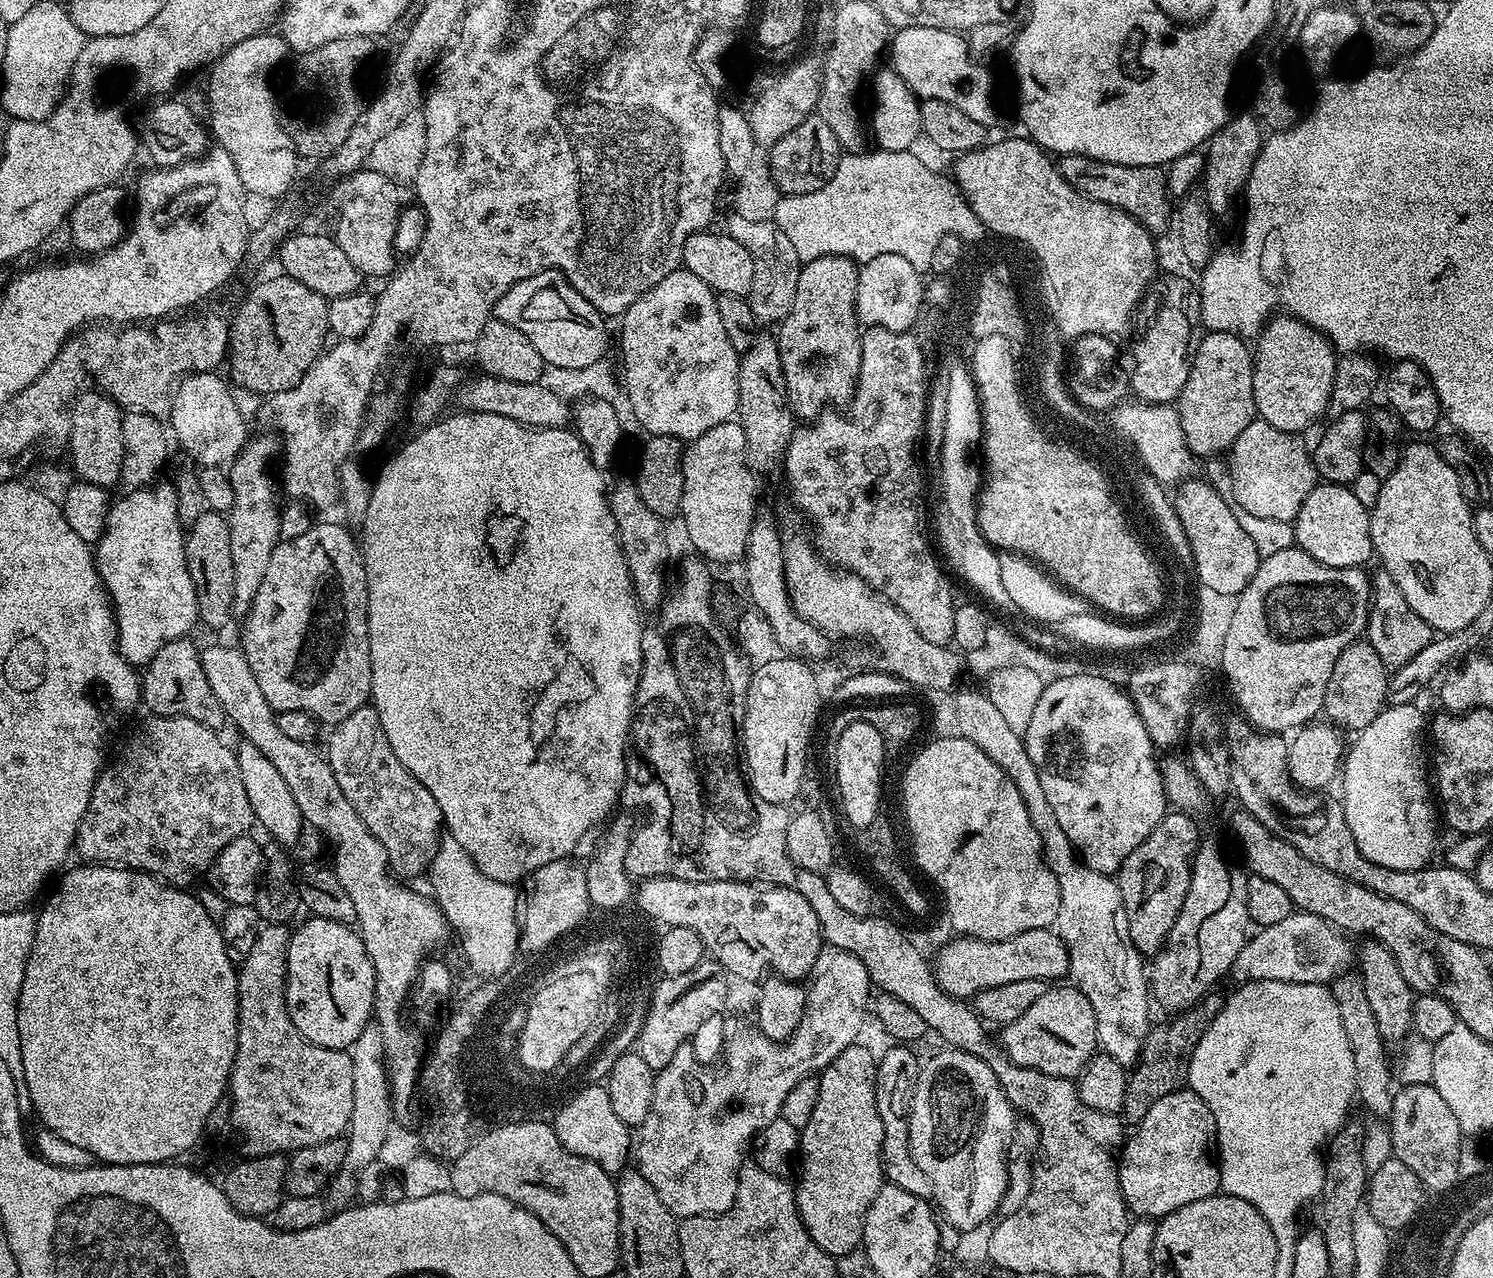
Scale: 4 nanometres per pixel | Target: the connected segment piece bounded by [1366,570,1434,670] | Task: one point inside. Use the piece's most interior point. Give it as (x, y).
(1397, 634)

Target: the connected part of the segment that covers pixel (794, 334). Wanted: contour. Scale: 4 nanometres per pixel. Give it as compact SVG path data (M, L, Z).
M819 256L807 261L798 274L798 290L790 314L778 325L778 345L785 390L793 413L811 422L829 406L852 403L860 380L862 325L856 319L857 261L849 256Z

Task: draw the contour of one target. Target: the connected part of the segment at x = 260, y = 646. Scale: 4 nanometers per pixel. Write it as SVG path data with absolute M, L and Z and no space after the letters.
M313 523L306 534L298 538L281 540L270 554L270 566L266 566L266 574L262 577L262 586L258 586L258 594L254 594L254 602L247 616L243 617L244 641L242 647L246 654L246 662L250 662L250 670L254 670L254 678L258 678L258 686L262 686L262 694L266 694L266 702L277 713L286 710L302 710L315 716L317 721L335 726L342 723L354 710L365 707L372 694L372 671L370 670L370 638L368 637L368 583L364 569L364 557L361 549L352 541L352 536L340 524Z

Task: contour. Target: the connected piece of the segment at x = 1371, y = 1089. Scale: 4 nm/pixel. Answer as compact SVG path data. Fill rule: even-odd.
M1356 974L1338 976L1330 987L1334 994L1334 1002L1338 1002L1338 1014L1342 1014L1342 1027L1346 1029L1346 1038L1350 1038L1350 1050L1354 1054L1356 1071L1356 1096L1359 1103L1361 1100L1376 1115L1373 1117L1391 1117L1394 1072L1390 1067L1390 1060L1388 1064L1389 1049L1382 1042L1382 1034L1378 1034L1378 1022L1374 1022L1370 1001L1366 998L1366 990L1360 977Z

